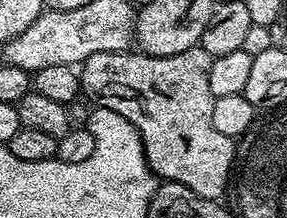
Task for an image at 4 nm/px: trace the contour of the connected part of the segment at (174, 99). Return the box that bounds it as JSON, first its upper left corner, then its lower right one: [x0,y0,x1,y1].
[79,45,235,200]

